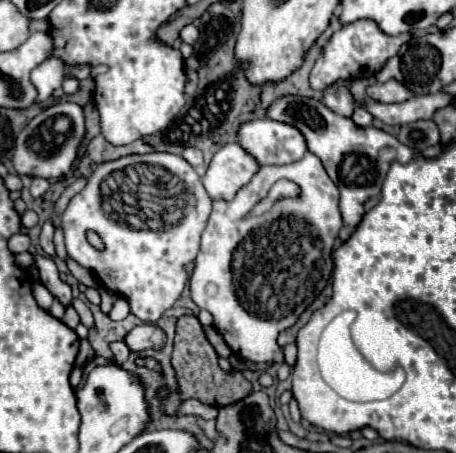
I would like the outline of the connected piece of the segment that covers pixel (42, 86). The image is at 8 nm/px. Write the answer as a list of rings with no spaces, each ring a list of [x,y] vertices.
[[[54,57],[31,71],[31,83],[37,89],[35,103],[47,101],[53,95],[53,91],[61,87],[61,83],[63,83],[63,71],[65,71],[65,65]]]

